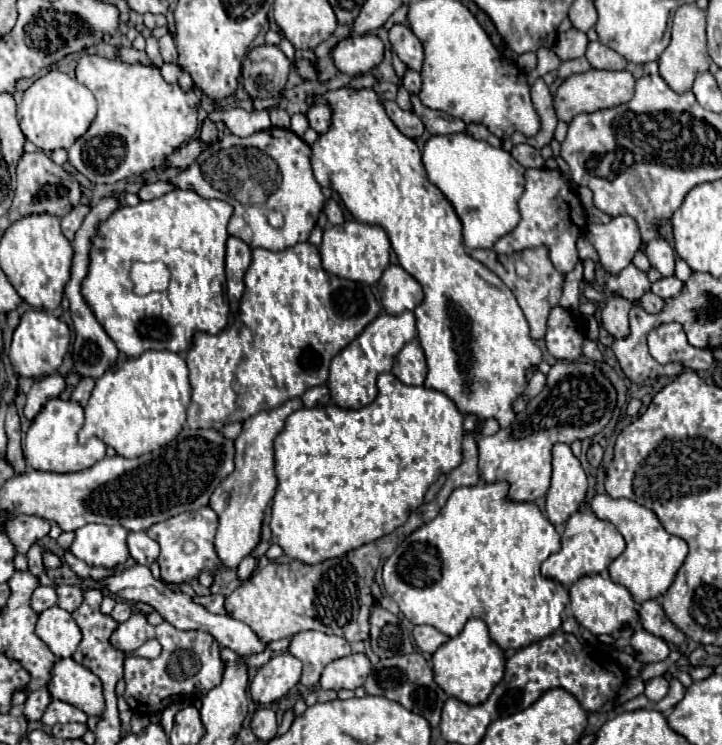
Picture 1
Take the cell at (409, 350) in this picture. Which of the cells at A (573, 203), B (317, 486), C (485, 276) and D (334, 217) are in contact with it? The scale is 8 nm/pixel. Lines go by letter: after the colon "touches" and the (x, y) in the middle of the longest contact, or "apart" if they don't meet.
A: apart
B: touches (404, 382)
C: touches (425, 359)
D: apart

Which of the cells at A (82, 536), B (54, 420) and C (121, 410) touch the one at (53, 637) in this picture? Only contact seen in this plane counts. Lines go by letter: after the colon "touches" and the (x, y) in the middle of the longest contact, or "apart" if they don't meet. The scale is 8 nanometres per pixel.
A: apart
B: apart
C: apart

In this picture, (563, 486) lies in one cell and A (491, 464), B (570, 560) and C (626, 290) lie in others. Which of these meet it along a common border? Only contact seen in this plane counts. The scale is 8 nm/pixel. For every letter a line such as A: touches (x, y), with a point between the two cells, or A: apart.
A: touches (551, 465)
B: touches (571, 514)
C: apart

